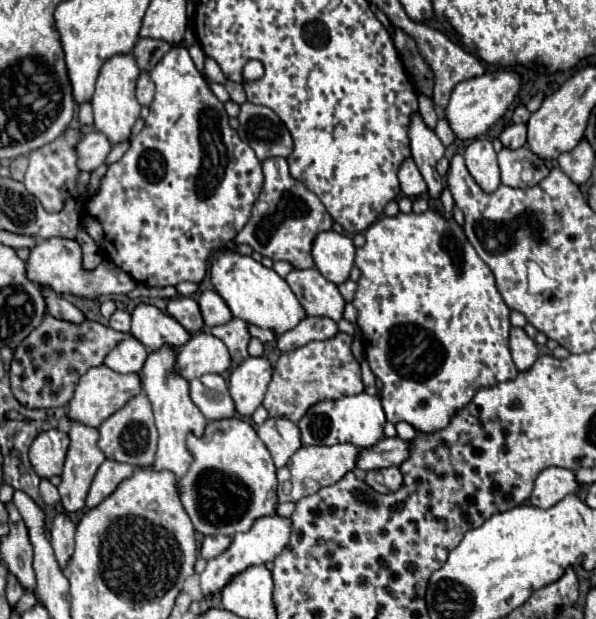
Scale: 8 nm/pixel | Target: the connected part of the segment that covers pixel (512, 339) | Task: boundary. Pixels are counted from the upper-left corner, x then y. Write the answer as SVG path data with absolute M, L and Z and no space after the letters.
M511 328L511 334L509 334L509 350L511 350L513 360L515 360L515 366L519 370L531 368L531 364L539 356L539 350L537 350L535 340L529 338L523 328Z

